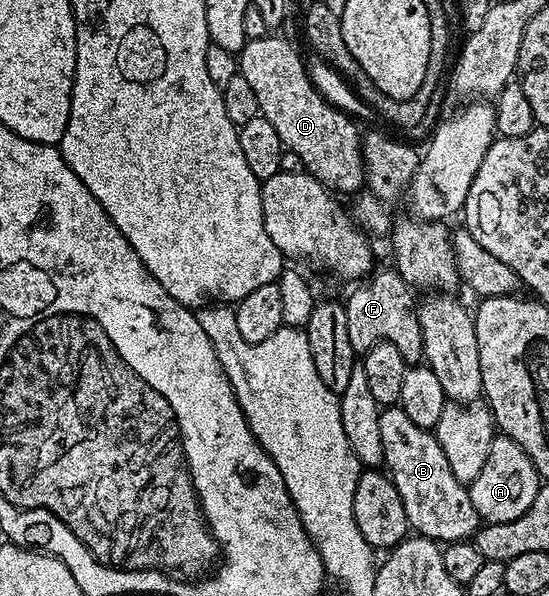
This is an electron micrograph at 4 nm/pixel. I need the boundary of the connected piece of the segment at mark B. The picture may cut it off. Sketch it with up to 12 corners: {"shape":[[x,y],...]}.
{"shape":[[379,417],[383,464],[408,529],[436,542],[481,521],[434,431]]}

